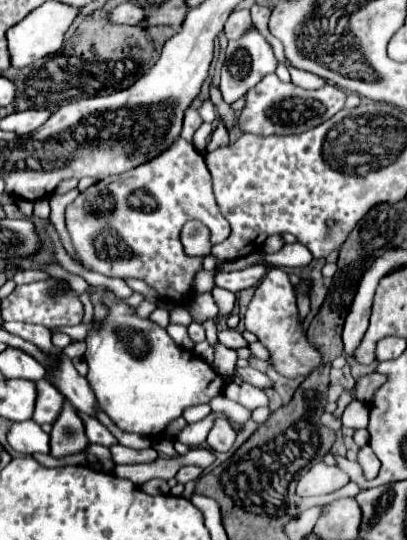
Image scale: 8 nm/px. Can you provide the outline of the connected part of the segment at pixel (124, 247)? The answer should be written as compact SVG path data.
M179 138L167 154L123 176L105 178L81 192L67 208L67 230L87 270L105 276L145 280L165 300L181 302L189 298L195 272L201 270L201 260L189 258L179 240L183 224L191 218L205 220L211 228L213 244L223 242L231 234L229 222L215 206L205 158L193 144Z

